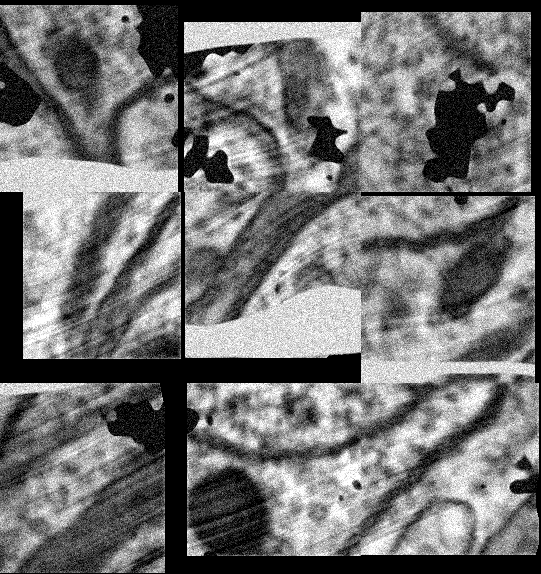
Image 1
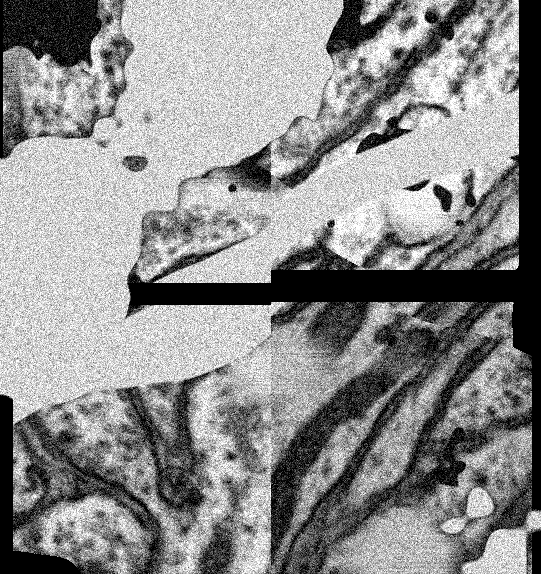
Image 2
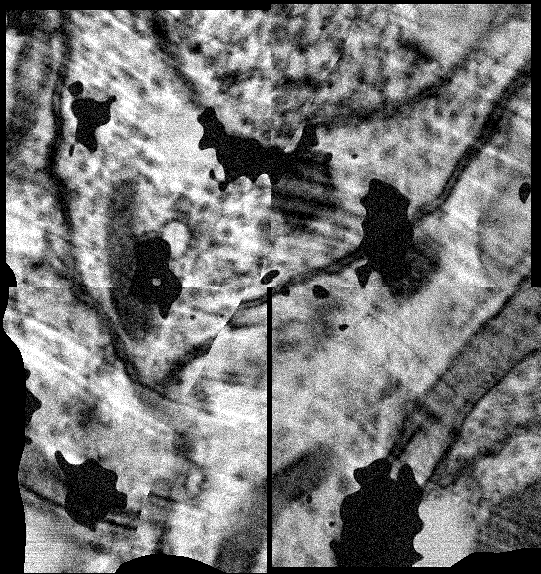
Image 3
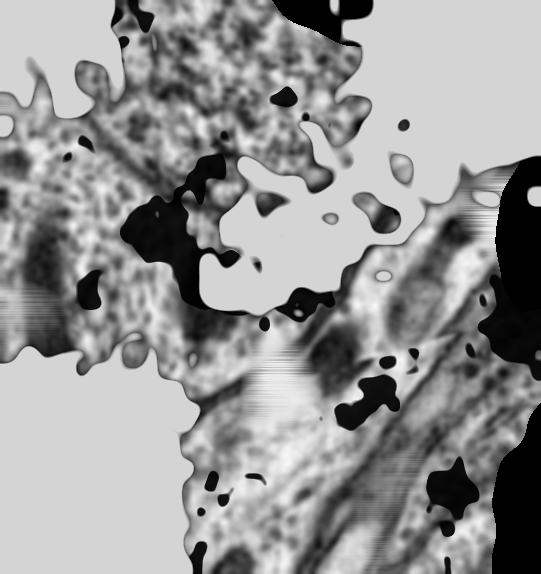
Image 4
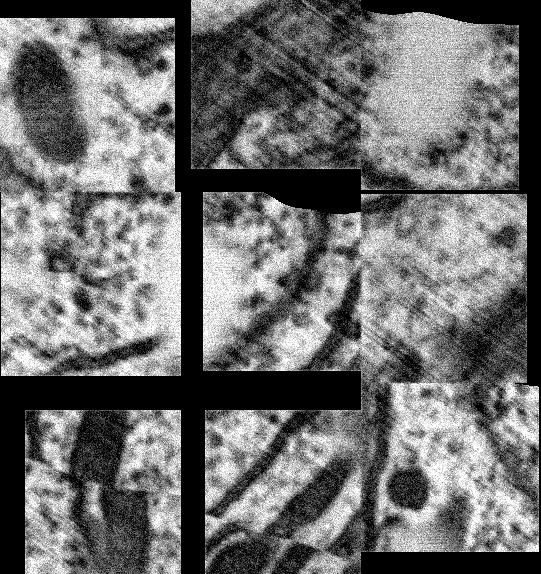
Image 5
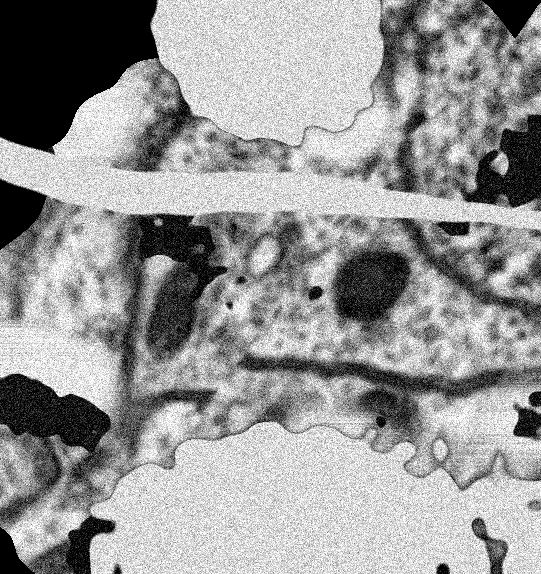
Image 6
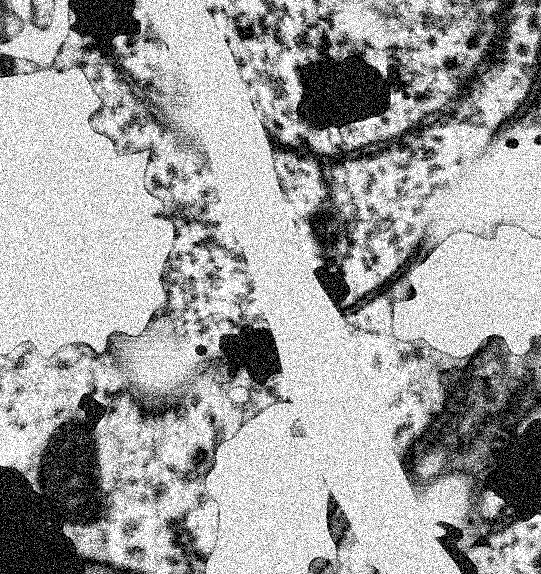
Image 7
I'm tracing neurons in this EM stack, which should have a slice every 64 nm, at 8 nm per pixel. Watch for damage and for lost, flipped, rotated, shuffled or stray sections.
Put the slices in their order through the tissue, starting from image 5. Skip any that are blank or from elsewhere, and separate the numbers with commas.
5, 7, 4, 3, 6, 1, 2

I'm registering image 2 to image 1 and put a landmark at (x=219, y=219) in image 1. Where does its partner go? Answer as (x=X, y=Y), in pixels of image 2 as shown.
(x=388, y=258)

